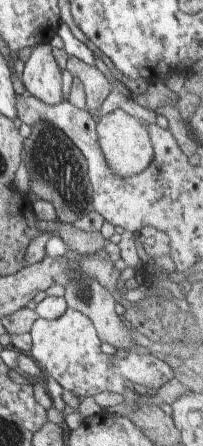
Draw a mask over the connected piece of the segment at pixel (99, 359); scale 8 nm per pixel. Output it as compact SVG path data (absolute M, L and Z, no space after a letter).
M67 307L67 312L55 320L45 320L39 317L31 329L32 348L29 354L40 368L53 376L65 391L72 392L80 399L101 394L102 392L122 394L129 386L139 386L141 389L161 388L175 375L181 374L170 366L161 364L161 357L152 352L122 352L108 355L101 350L101 339L96 328L83 314Z

